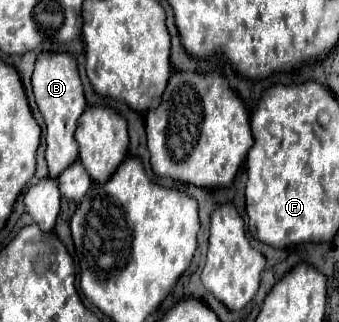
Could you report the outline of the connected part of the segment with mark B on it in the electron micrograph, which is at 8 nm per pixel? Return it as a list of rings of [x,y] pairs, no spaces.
[[[40,53],[34,73],[32,85],[36,95],[36,105],[46,121],[46,161],[50,169],[50,177],[56,179],[64,167],[72,165],[78,159],[78,143],[74,139],[74,131],[80,115],[86,109],[84,89],[78,75],[76,59],[70,53]]]

